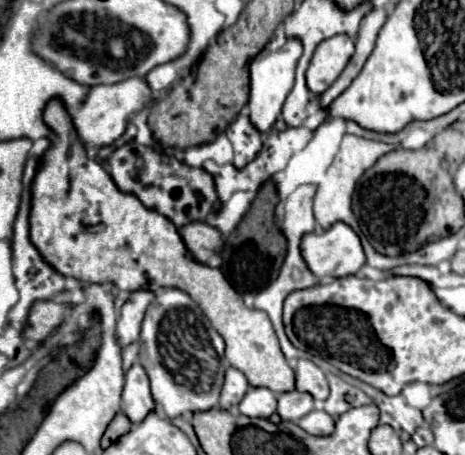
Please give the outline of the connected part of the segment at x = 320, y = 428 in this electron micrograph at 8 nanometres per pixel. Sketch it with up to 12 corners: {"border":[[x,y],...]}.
{"border":[[322,409],[304,415],[298,425],[306,433],[328,437],[334,419]]}

